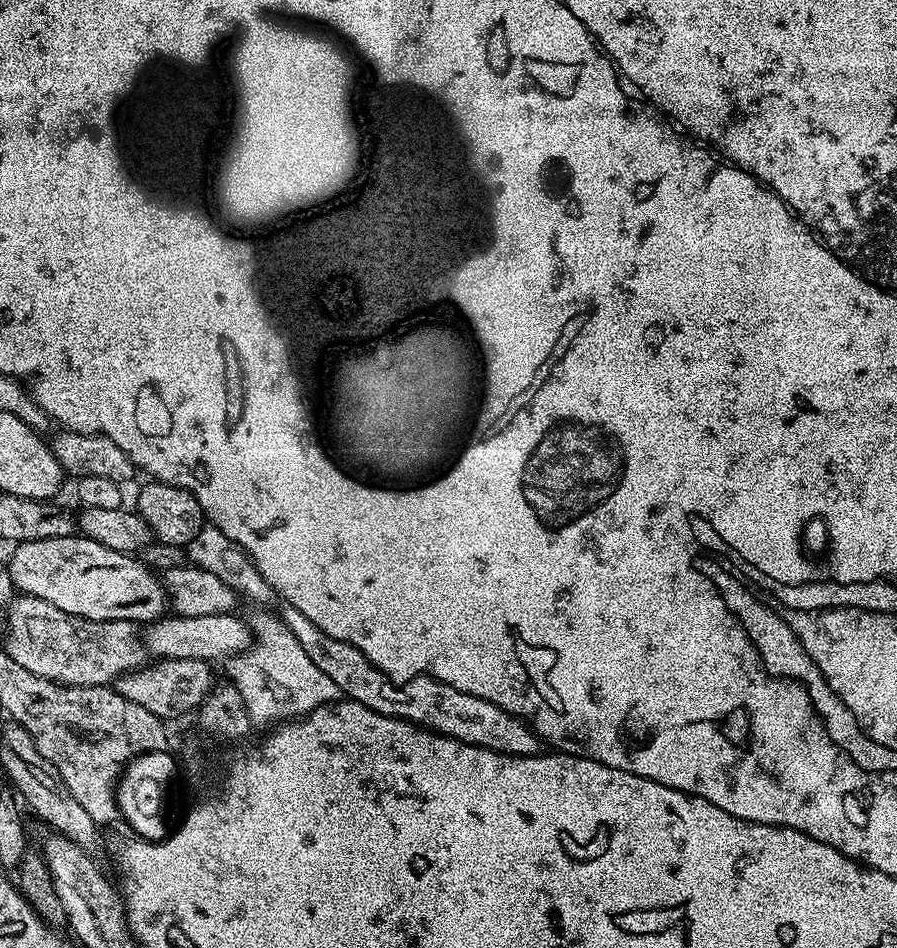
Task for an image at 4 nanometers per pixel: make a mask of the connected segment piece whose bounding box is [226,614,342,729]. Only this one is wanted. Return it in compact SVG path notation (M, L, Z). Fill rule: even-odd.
M276 614L264 616L254 624L251 648L237 656L227 657L227 664L227 679L236 687L238 694L242 694L246 710L257 729L279 726L307 716L314 709L323 704L332 704L342 696L334 681L322 674L322 670L318 670L310 658L306 658L306 650L302 650L298 638L290 634L288 627Z

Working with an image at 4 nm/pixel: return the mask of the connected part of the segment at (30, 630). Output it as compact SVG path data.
M23 594L13 599L11 612L8 637L2 640L2 646L10 654L10 658L14 658L18 666L30 670L30 674L53 680L66 688L85 688L95 684L111 685L124 673L145 667L146 649L142 632L131 620L83 620L74 614L66 614L66 610L58 610L58 606L50 606L50 602L42 602L42 598Z

